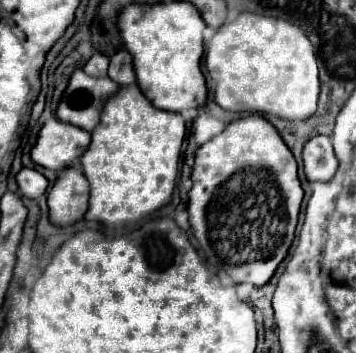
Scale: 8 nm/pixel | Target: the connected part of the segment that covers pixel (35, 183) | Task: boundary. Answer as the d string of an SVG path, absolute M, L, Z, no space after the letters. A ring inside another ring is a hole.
M22 167L18 171L16 183L18 183L20 193L28 199L40 199L48 187L48 179L42 173L38 173L36 169L28 169L28 167Z

